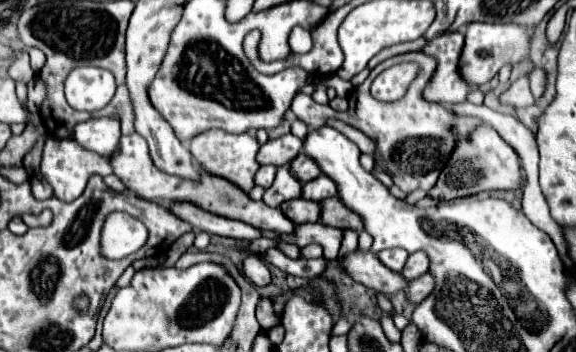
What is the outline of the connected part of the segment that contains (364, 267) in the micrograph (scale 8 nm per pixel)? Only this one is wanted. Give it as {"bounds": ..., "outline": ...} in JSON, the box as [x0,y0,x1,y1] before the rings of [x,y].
{"bounds":[341,252,409,296],"outline":[[[353,252],[343,262],[341,268],[359,284],[393,296],[401,290],[407,290],[409,282],[395,270],[389,270],[379,262],[379,258],[371,252]]]}

